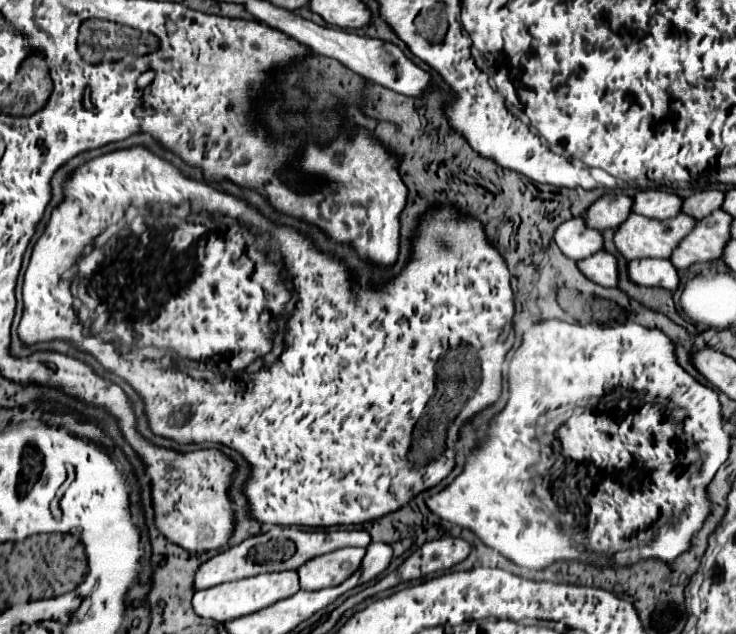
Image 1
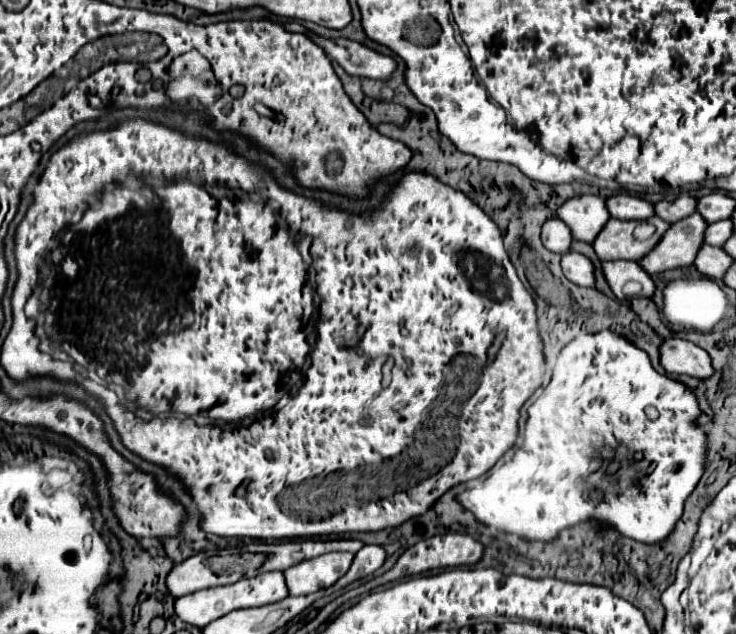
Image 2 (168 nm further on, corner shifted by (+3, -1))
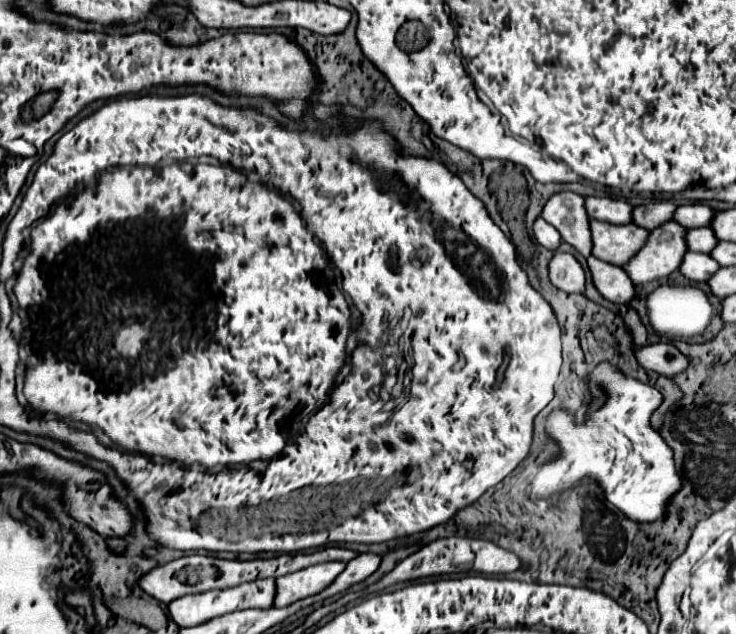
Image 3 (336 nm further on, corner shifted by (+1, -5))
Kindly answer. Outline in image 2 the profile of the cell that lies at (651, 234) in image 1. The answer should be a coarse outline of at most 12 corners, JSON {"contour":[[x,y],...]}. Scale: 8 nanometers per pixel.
{"contour":[[659,217],[647,219],[655,233],[637,241],[639,221],[609,219],[595,239],[601,261],[645,257],[667,231]]}

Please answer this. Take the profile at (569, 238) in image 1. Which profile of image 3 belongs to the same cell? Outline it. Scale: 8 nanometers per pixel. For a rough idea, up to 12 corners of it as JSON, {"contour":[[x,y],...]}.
{"contour":[[537,219],[533,233],[537,243],[549,251],[561,245],[559,231],[545,219]]}

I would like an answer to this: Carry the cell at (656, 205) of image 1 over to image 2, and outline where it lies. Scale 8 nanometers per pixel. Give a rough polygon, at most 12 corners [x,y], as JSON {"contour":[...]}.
{"contour":[[613,195],[607,211],[615,219],[645,221],[653,205],[631,195]]}

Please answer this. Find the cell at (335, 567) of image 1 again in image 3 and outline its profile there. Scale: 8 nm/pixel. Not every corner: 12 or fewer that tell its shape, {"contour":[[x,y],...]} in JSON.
{"contour":[[327,561],[277,577],[275,607],[321,593],[345,569]]}

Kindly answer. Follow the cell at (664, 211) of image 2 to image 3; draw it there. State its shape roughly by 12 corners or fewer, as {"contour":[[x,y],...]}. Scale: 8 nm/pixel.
{"contour":[[675,203],[633,209],[633,223],[651,229],[673,219]]}

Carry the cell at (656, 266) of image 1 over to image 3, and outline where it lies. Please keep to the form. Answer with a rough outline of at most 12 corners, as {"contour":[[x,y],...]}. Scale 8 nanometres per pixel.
{"contour":[[589,257],[595,287],[607,301],[627,305],[635,285],[623,267]]}

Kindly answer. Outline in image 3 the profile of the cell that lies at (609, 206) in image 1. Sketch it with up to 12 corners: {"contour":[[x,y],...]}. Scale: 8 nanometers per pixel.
{"contour":[[573,191],[549,199],[541,217],[583,257],[591,255],[585,199]]}

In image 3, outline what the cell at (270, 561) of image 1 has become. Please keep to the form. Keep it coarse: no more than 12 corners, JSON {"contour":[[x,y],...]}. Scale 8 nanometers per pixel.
{"contour":[[327,545],[269,559],[189,555],[141,577],[161,603],[281,577],[357,553]]}

